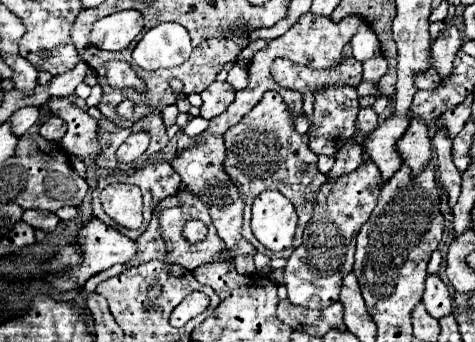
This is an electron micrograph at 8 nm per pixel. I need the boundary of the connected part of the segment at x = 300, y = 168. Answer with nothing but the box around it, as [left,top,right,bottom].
[224,92,326,258]

